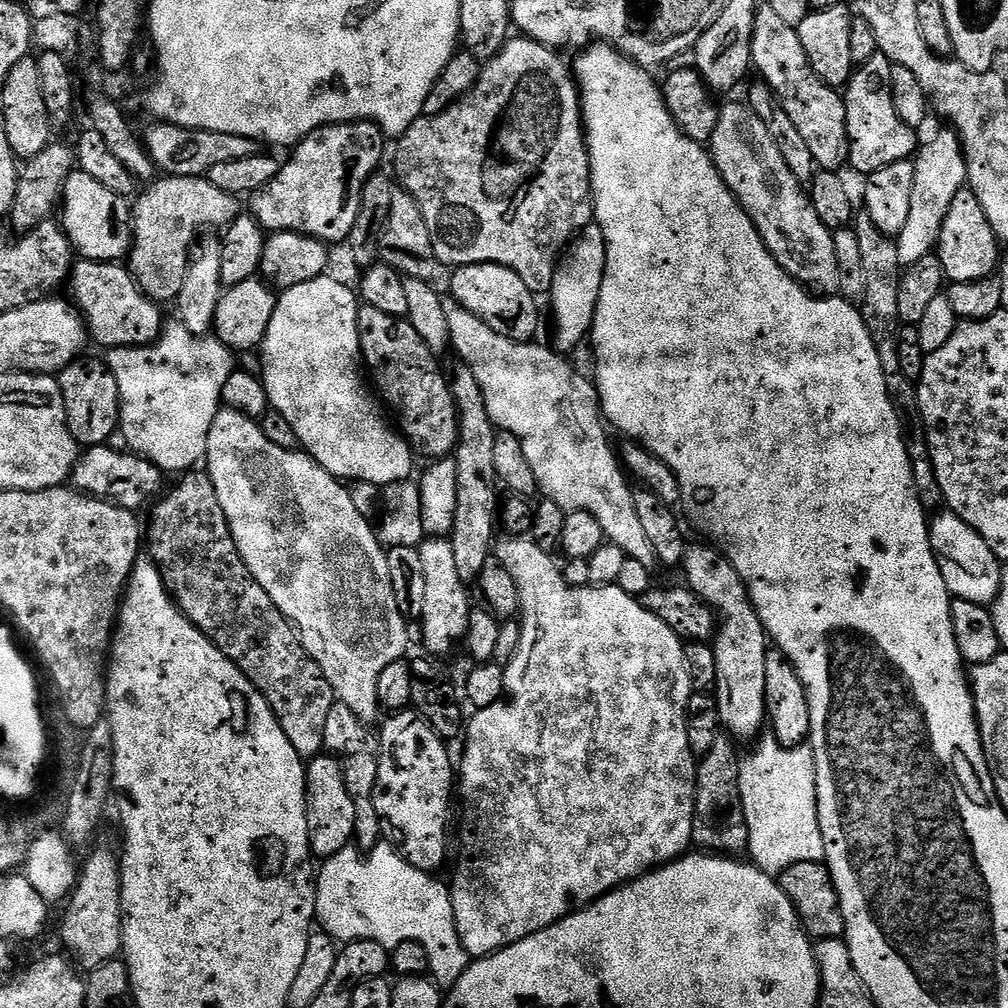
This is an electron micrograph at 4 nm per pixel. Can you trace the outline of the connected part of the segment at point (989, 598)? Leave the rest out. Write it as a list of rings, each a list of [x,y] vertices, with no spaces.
[[[947,510],[941,511],[936,515],[931,517],[928,526],[930,546],[936,555],[938,570],[942,570],[942,578],[946,578],[948,591],[958,600],[969,600],[975,604],[983,604],[985,606],[991,605],[995,601],[997,594],[1000,593],[1002,562],[996,557],[994,550],[990,550],[990,546],[986,546],[982,534],[978,534],[978,530],[966,526],[966,522],[962,522],[962,518],[958,518],[954,513]]]

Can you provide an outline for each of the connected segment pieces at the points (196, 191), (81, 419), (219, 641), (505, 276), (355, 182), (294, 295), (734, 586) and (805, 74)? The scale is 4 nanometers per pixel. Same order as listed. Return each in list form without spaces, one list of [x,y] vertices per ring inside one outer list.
[[[161,175],[145,188],[148,189],[145,192],[143,189],[131,205],[132,246],[126,257],[126,267],[140,291],[157,305],[164,306],[167,300],[168,303],[175,301],[182,290],[182,282],[186,282],[186,270],[201,235],[200,227],[213,224],[223,229],[231,225],[241,215],[241,201],[218,190],[218,186],[203,176]]]
[[[87,356],[71,360],[58,373],[62,402],[66,410],[68,428],[77,445],[104,446],[110,434],[120,426],[118,382],[103,359],[95,360],[94,357]]]
[[[192,470],[177,480],[180,481],[176,488],[169,487],[151,509],[152,521],[146,524],[146,548],[152,551],[149,552],[150,558],[160,568],[168,593],[184,617],[214,646],[218,646],[218,650],[222,650],[222,654],[226,654],[226,658],[230,658],[230,662],[234,662],[234,666],[238,666],[238,670],[242,670],[242,674],[246,674],[250,683],[264,695],[286,738],[290,738],[290,746],[294,746],[307,762],[325,751],[326,714],[330,714],[332,705],[337,703],[336,693],[322,674],[318,662],[308,656],[292,623],[280,613],[278,606],[274,606],[270,594],[266,594],[266,590],[262,590],[259,582],[248,573],[207,471]]]
[[[465,264],[457,267],[455,272],[456,288],[460,291],[458,299],[463,308],[468,308],[480,316],[486,326],[512,340],[524,342],[531,337],[528,335],[536,328],[536,316],[532,311],[536,308],[537,297],[514,270],[501,264]]]
[[[351,120],[345,124],[327,124],[324,128],[315,128],[305,140],[301,140],[299,144],[291,149],[292,157],[288,161],[285,159],[281,163],[276,177],[270,182],[266,182],[266,186],[262,186],[262,190],[251,193],[251,216],[260,223],[261,228],[268,234],[273,232],[297,232],[303,236],[312,236],[316,240],[322,240],[329,246],[343,245],[347,241],[348,235],[354,230],[354,222],[360,219],[360,206],[364,199],[364,183],[367,182],[369,176],[379,169],[376,167],[379,166],[380,159],[384,156],[384,143],[386,143],[384,131],[377,124],[372,124],[368,120]]]
[[[325,274],[310,282],[302,282],[302,286],[286,288],[279,293],[274,318],[270,318],[268,333],[262,345],[262,379],[264,389],[268,392],[269,405],[282,414],[290,426],[294,426],[299,447],[313,456],[337,480],[358,480],[361,485],[374,483],[379,486],[407,480],[413,475],[412,448],[394,427],[393,421],[391,424],[384,417],[385,409],[378,403],[377,397],[372,397],[367,386],[360,381],[362,357],[357,293],[353,289],[351,292],[342,281],[331,280],[330,277]]]
[[[689,543],[684,550],[682,569],[687,587],[698,594],[716,612],[718,627],[712,649],[718,662],[718,678],[714,695],[720,711],[721,725],[737,741],[743,742],[761,735],[766,724],[764,691],[766,690],[766,654],[770,641],[762,622],[748,597],[748,585],[744,583],[738,570],[719,548],[711,543]]]
[[[766,6],[757,7],[756,10],[756,21],[752,31],[751,67],[755,71],[757,68],[760,71],[759,79],[772,87],[781,106],[786,110],[790,122],[794,122],[798,134],[802,134],[803,140],[806,141],[810,154],[814,154],[817,165],[824,170],[839,170],[845,167],[848,164],[848,131],[846,130],[846,106],[843,95],[826,82],[822,82],[818,74],[814,74],[806,58],[806,50],[802,50],[799,31],[786,26],[786,22],[782,22],[782,18],[778,18],[778,14],[774,14],[774,10]]]

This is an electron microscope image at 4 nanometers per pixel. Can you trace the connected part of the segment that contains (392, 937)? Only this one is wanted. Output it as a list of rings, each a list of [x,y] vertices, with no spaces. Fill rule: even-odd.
[[[381,842],[366,852],[361,851],[359,847],[349,846],[338,850],[338,854],[333,856],[330,861],[331,867],[336,867],[336,932],[334,936],[337,941],[351,942],[353,940],[373,940],[382,945],[383,948],[389,950],[397,948],[402,942],[418,942],[422,946],[422,950],[426,950],[428,955],[428,966],[430,969],[430,976],[433,981],[441,989],[451,989],[452,985],[458,982],[458,978],[462,978],[462,974],[468,968],[470,957],[468,951],[462,946],[462,942],[458,938],[458,926],[454,922],[454,906],[452,905],[452,894],[447,883],[439,884],[436,881],[437,877],[430,872],[423,872],[414,866],[410,866],[410,862],[406,862],[404,857],[387,842]]]

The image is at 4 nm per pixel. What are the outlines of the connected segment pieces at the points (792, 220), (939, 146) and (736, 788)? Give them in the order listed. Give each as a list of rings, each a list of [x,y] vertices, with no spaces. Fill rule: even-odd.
[[[747,103],[723,105],[718,114],[718,124],[714,126],[710,151],[718,174],[724,179],[726,186],[730,186],[734,198],[738,198],[746,214],[750,214],[762,242],[766,242],[778,266],[782,266],[786,274],[790,274],[817,297],[835,297],[839,293],[839,262],[835,257],[833,229],[827,228],[821,218],[818,218],[802,181],[789,177],[782,153],[778,151],[774,138],[770,138],[770,130],[766,130],[766,122],[762,122],[762,118],[758,118],[758,114],[754,114],[754,110]]]
[[[947,131],[938,133],[925,144],[923,141],[914,156],[914,191],[910,193],[910,214],[906,217],[906,226],[902,226],[900,235],[895,237],[898,258],[904,266],[918,262],[918,258],[933,255],[940,240],[946,210],[950,210],[954,194],[966,186],[968,167],[964,161],[964,148],[955,131]]]
[[[721,734],[714,742],[714,746],[710,746],[708,753],[699,757],[696,765],[696,805],[694,806],[692,843],[697,849],[708,854],[740,854],[748,846],[748,827],[740,797],[742,752],[739,752],[736,747],[738,747],[737,741],[731,735]]]

